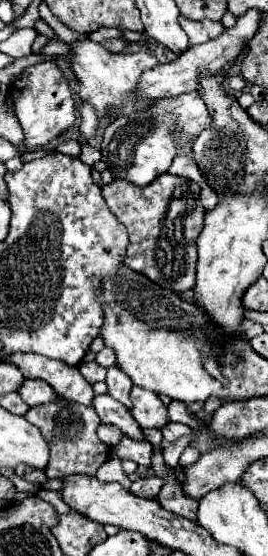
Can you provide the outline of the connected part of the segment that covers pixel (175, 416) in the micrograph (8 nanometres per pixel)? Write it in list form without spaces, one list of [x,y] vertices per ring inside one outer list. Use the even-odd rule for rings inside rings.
[[[171,402],[167,406],[167,414],[169,414],[169,422],[181,422],[187,424],[189,428],[201,428],[201,422],[187,412],[187,406],[183,402]]]

